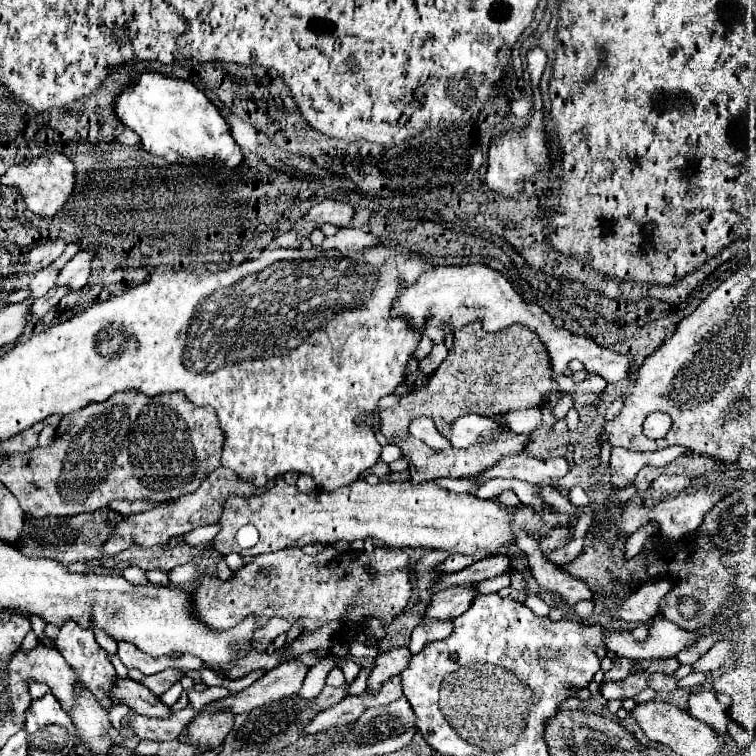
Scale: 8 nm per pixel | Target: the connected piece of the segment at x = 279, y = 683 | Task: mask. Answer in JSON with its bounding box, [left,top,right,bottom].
[215,660,309,714]

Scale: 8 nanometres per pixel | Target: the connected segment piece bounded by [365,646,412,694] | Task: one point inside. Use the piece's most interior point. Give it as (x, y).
(387, 665)

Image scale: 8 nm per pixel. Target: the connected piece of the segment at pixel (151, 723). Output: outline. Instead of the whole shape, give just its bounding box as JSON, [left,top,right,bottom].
[125,706,197,740]

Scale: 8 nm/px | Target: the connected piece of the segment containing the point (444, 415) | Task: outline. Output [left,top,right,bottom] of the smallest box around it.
[381,322,561,442]

